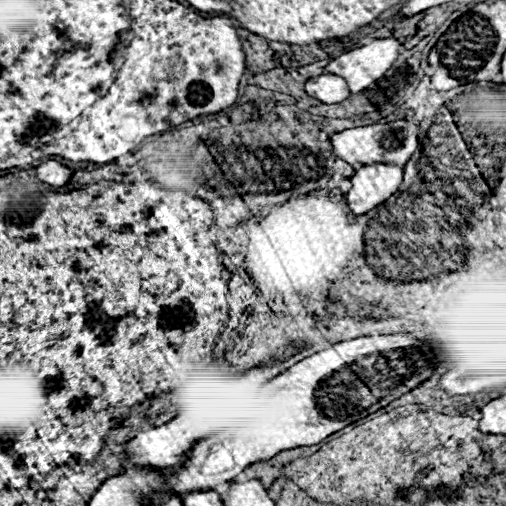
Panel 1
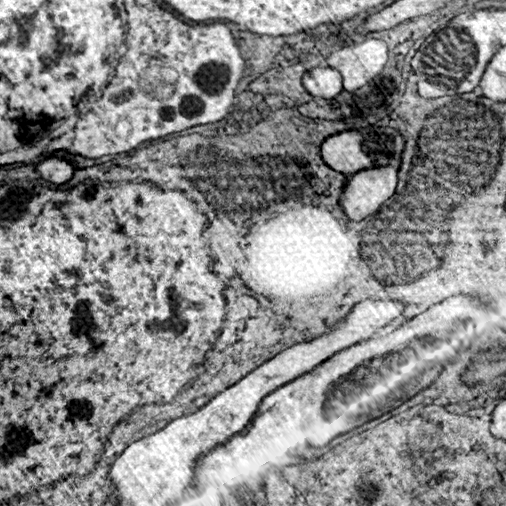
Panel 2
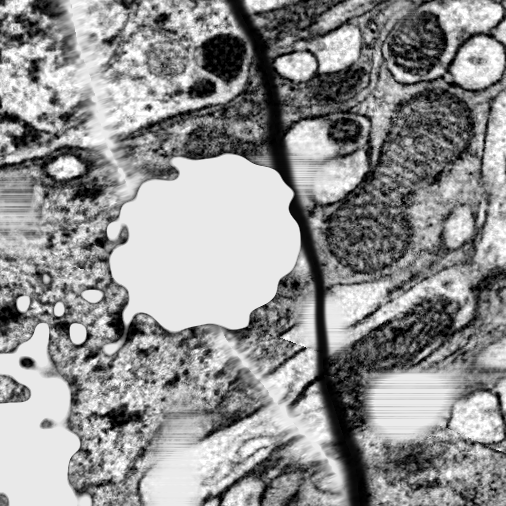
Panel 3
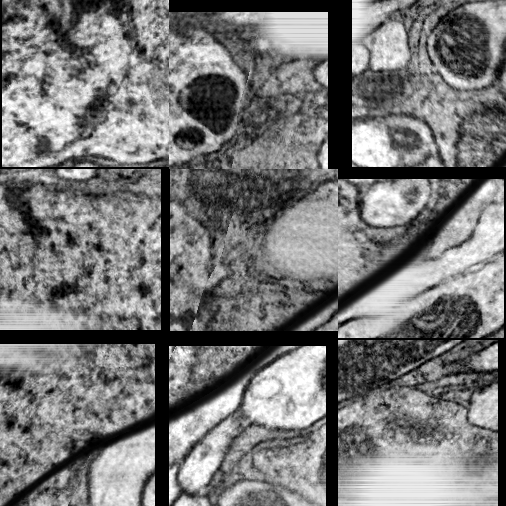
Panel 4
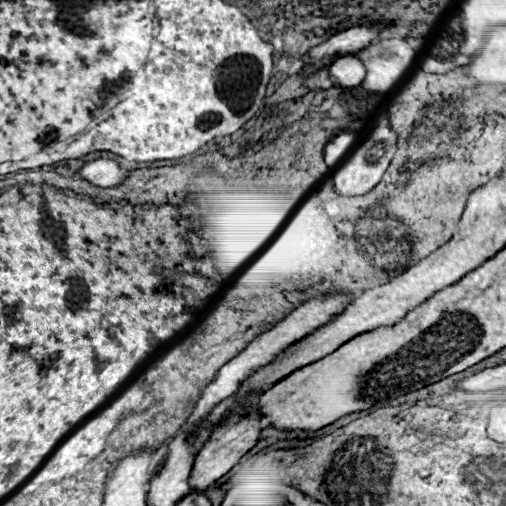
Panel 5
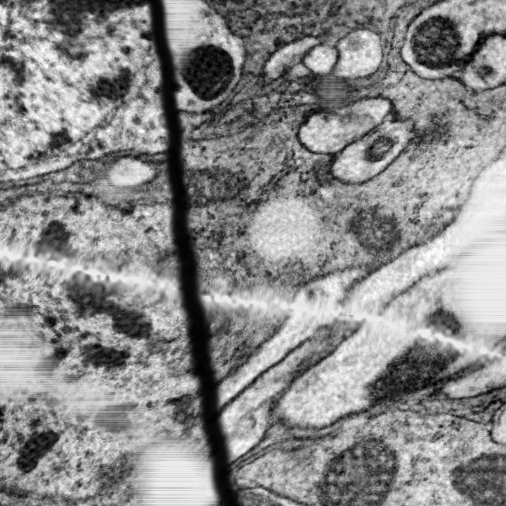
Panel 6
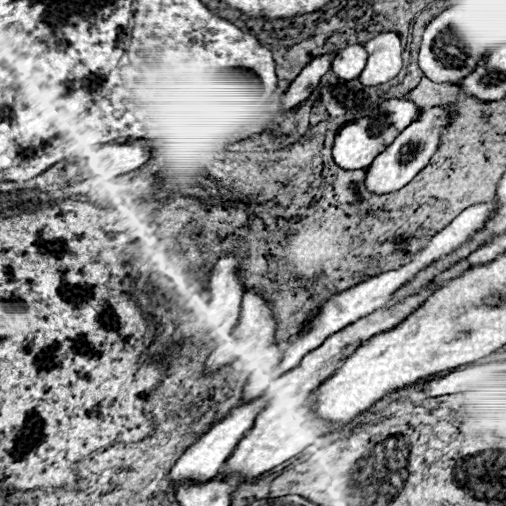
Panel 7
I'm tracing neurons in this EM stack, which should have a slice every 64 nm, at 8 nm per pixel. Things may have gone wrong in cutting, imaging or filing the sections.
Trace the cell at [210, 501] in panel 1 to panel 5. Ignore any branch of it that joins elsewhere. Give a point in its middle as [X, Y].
[229, 444]

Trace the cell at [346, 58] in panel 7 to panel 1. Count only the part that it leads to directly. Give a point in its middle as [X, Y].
[328, 89]

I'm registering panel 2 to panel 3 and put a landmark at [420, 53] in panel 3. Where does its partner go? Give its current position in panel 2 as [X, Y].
[452, 65]

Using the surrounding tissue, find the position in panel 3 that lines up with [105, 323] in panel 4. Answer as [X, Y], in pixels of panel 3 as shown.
[143, 319]

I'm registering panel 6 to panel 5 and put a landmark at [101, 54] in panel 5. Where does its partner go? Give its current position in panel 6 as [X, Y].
[97, 54]

